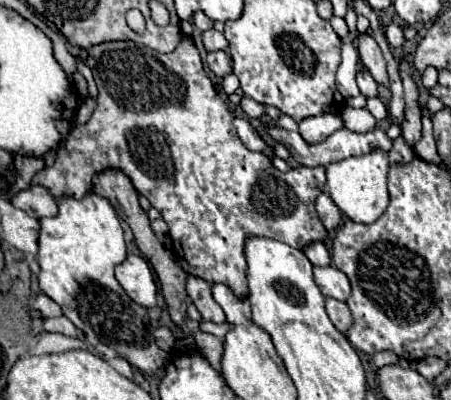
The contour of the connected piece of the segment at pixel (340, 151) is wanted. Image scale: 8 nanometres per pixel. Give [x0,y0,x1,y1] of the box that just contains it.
[265,127,393,167]

